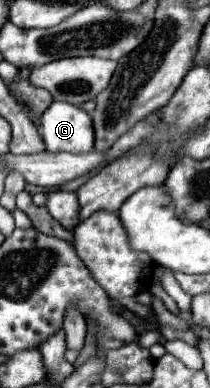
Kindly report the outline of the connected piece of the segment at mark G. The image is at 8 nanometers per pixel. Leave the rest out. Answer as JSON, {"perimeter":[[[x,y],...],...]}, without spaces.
{"perimeter":[[[52,102],[42,114],[42,140],[48,152],[88,152],[94,148],[90,114],[68,102]]]}

